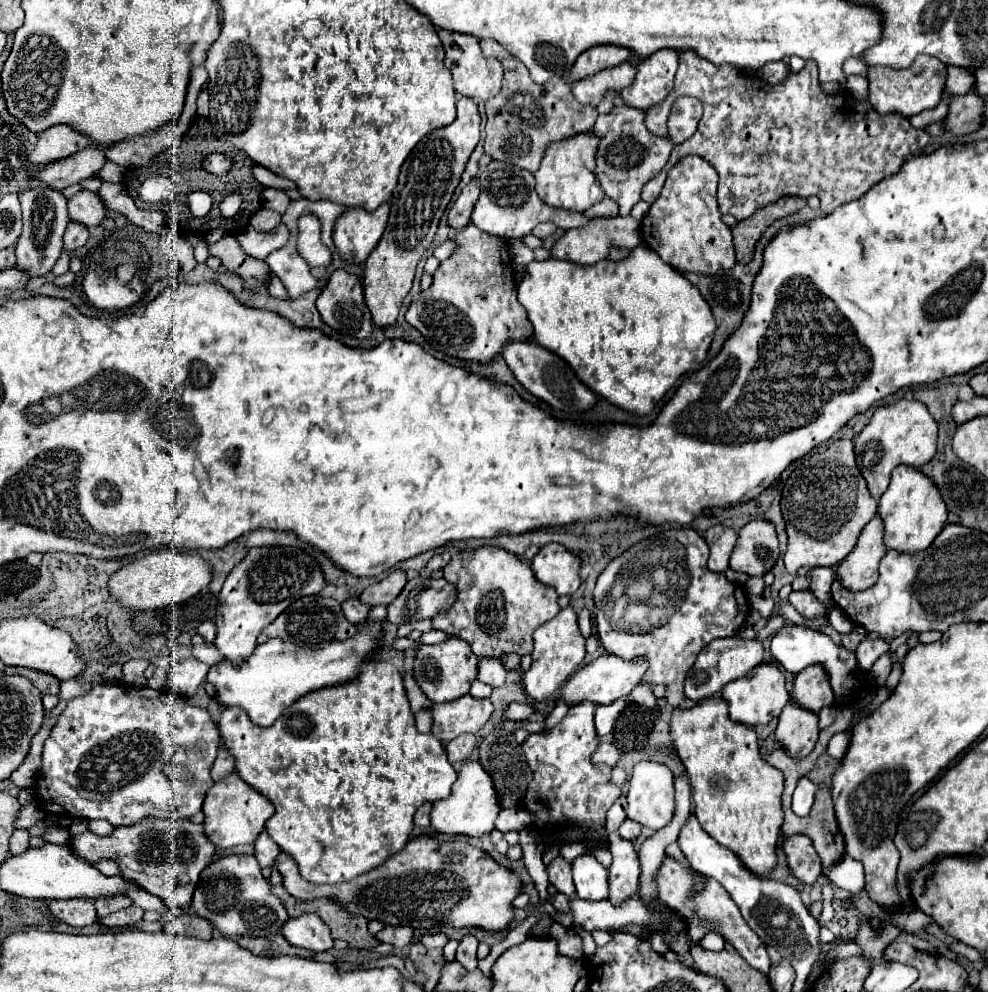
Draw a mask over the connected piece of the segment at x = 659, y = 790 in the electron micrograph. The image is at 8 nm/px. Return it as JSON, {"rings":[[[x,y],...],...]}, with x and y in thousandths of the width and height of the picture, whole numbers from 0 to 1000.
{"rings":[[[646,768],[636,786],[636,825],[656,833],[658,837],[672,835],[682,821],[682,780],[670,768]]]}

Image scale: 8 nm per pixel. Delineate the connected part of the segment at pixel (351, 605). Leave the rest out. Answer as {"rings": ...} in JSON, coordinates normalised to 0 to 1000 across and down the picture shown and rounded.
{"rings":[[[352,603],[346,607],[346,617],[348,617],[350,625],[356,629],[364,629],[364,625],[370,623],[372,615],[374,615],[374,611],[366,609],[362,603]]]}

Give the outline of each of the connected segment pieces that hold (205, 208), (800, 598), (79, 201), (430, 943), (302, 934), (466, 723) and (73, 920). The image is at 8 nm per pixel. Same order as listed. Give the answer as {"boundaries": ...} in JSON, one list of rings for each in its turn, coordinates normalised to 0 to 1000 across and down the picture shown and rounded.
{"boundaries":[[[[206,192],[192,194],[188,204],[190,204],[192,214],[200,220],[206,219],[211,214],[213,214],[213,210],[215,210],[215,198],[213,198],[211,194],[206,194]]],[[[802,597],[798,607],[816,623],[828,623],[828,621],[836,621],[836,613],[834,609],[822,599],[822,597]]],[[[81,192],[69,202],[69,214],[75,224],[81,224],[89,230],[95,230],[105,220],[105,208],[99,200],[99,196],[93,196],[89,192]]],[[[441,940],[441,942],[429,942],[425,946],[425,950],[431,954],[431,956],[449,956],[449,952],[453,950],[451,942],[449,940]]],[[[318,921],[291,925],[285,933],[285,944],[298,954],[312,956],[318,960],[328,960],[336,956],[334,935],[330,935],[330,931]]],[[[470,700],[468,704],[462,704],[460,708],[437,710],[435,714],[439,724],[437,740],[447,748],[455,748],[462,742],[472,738],[482,740],[492,730],[498,716],[500,712],[494,704],[486,706],[476,700]]],[[[53,907],[51,919],[57,927],[71,933],[89,933],[99,927],[95,907]]]]}

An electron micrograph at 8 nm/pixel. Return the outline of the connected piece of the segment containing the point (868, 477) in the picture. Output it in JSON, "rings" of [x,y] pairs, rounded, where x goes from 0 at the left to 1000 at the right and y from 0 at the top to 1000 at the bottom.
{"rings":[[[909,403],[907,407],[887,411],[879,429],[864,442],[866,468],[874,484],[879,486],[881,498],[889,504],[897,496],[903,474],[909,468],[929,472],[941,466],[947,458],[947,440],[949,427],[945,427],[945,421],[941,419],[939,411],[929,403]]]}

